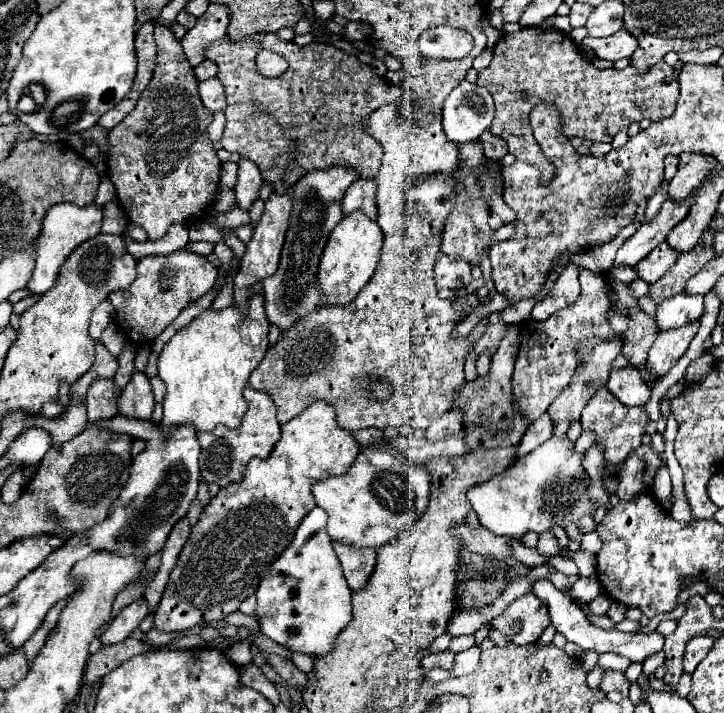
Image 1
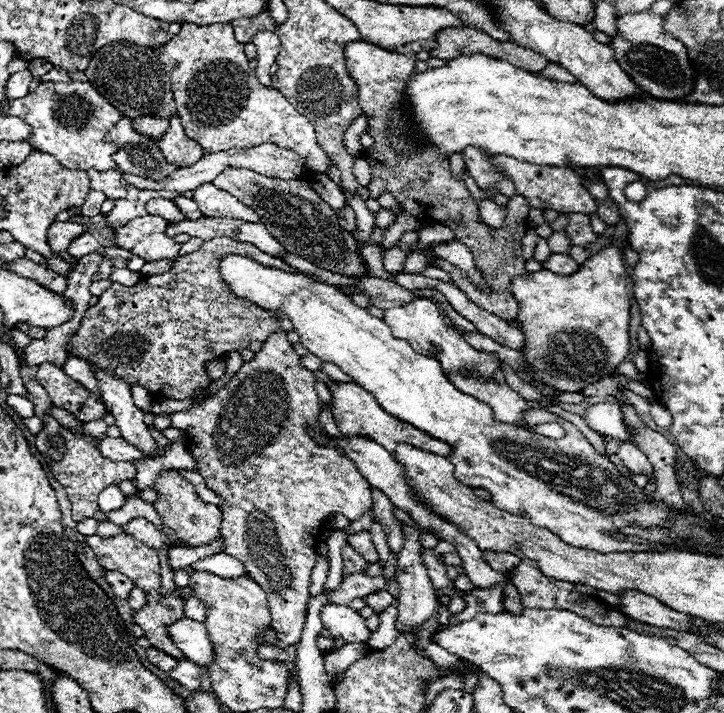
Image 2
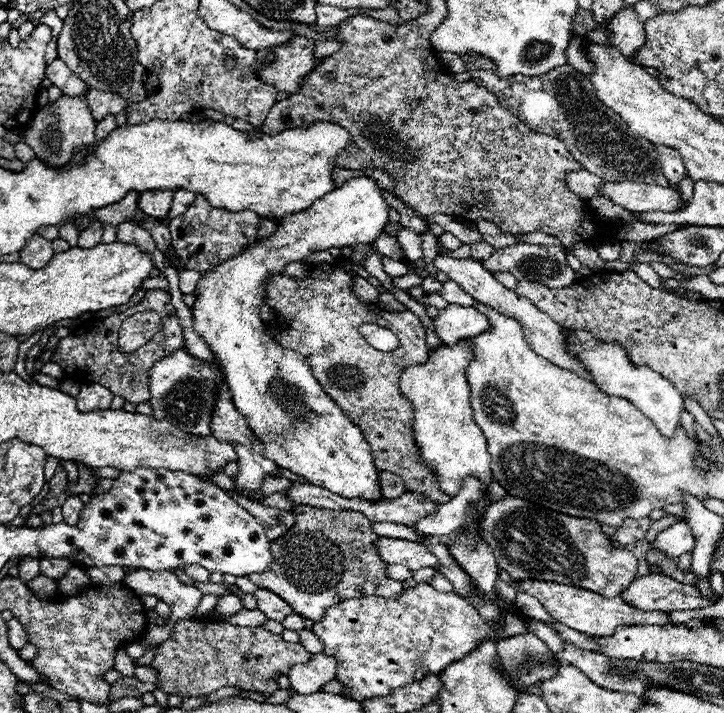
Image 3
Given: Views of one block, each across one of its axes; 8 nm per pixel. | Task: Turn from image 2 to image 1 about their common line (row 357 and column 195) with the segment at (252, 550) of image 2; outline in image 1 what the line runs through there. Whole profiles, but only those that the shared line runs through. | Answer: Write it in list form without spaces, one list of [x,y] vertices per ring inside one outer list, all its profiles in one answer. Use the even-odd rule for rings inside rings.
[[[186,250],[168,256],[144,256],[138,260],[138,276],[128,290],[118,290],[108,296],[116,308],[116,322],[122,334],[134,344],[148,344],[154,340],[192,300],[212,290],[218,270],[198,254]]]

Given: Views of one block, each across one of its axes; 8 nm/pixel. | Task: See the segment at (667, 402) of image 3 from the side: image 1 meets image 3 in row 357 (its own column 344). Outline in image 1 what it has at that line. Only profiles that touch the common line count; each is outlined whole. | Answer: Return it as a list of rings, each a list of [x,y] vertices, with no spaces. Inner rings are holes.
[[[316,506],[300,522],[292,544],[262,578],[256,592],[258,606],[254,616],[268,638],[290,650],[320,656],[330,652],[336,634],[344,630],[352,618],[350,594],[352,590],[348,582],[344,582],[340,560],[326,532],[326,512]]]

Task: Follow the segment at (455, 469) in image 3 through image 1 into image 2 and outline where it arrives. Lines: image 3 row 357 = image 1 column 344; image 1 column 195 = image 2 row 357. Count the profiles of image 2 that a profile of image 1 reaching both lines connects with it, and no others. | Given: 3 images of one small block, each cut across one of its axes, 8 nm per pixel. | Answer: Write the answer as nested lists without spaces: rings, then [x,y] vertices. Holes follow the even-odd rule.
[[[608,246],[600,250],[598,254],[590,256],[572,276],[558,276],[548,270],[518,276],[512,280],[512,290],[520,302],[518,320],[522,322],[522,332],[526,334],[522,354],[540,382],[564,392],[580,392],[584,386],[598,382],[598,378],[610,376],[626,360],[630,352],[630,294],[620,248]]]

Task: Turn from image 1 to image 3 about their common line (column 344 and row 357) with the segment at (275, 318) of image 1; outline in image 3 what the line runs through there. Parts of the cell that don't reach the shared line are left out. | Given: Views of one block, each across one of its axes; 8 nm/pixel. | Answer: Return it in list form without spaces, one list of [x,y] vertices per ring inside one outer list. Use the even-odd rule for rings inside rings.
[[[176,350],[168,358],[158,360],[150,370],[150,404],[152,416],[156,420],[168,420],[176,428],[196,436],[210,436],[210,418],[214,412],[214,398],[216,398],[216,382],[222,374],[216,374],[204,362],[190,358],[186,350]]]

